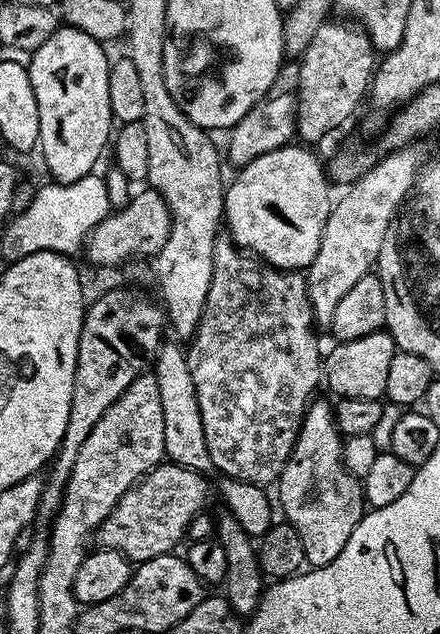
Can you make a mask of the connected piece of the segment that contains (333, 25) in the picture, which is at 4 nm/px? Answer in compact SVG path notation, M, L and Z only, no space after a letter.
M329 19L324 22L322 27L318 27L317 33L314 35L314 39L310 39L310 47L306 47L306 51L299 58L298 64L300 64L300 78L296 81L296 89L294 88L294 96L296 98L296 134L295 136L299 138L301 142L312 143L308 141L320 141L324 136L327 135L331 129L336 129L339 125L344 125L352 117L352 112L359 107L360 104L365 104L366 98L370 93L370 86L372 83L372 75L376 72L378 68L378 53L377 50L373 49L372 41L368 37L368 34L364 32L363 28L359 24L353 23L348 19L339 19L340 21L335 21L335 19Z

